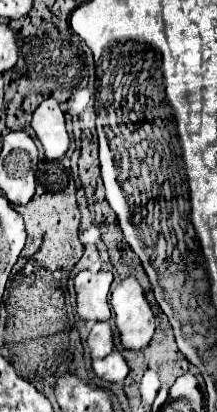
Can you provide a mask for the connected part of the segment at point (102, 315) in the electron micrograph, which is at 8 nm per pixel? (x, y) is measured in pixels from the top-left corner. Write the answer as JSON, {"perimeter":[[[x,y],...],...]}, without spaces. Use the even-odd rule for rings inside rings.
{"perimeter":[[[80,271],[74,277],[76,289],[76,313],[82,321],[108,321],[110,305],[108,305],[108,289],[112,283],[110,271],[86,273]]]}

